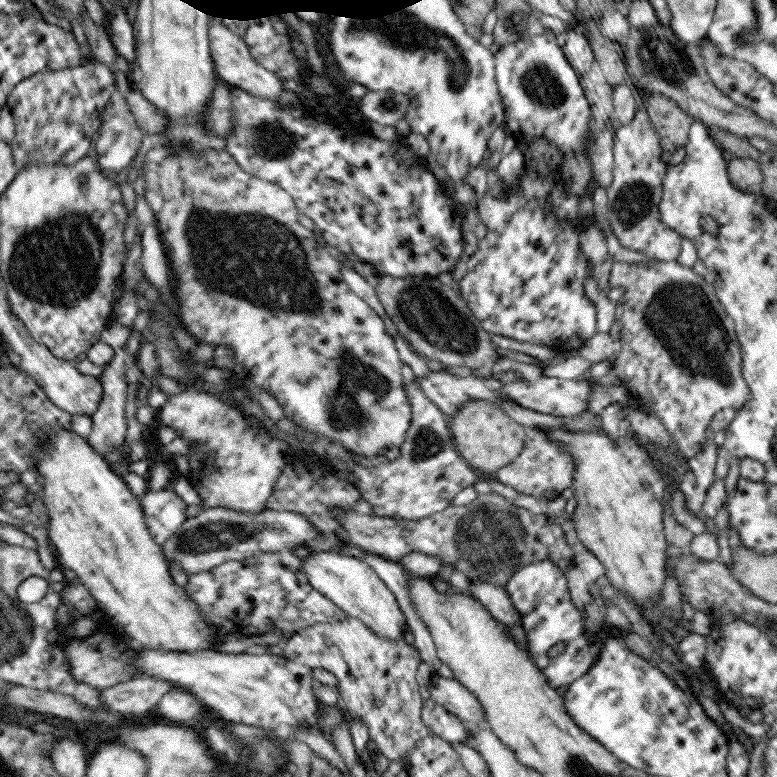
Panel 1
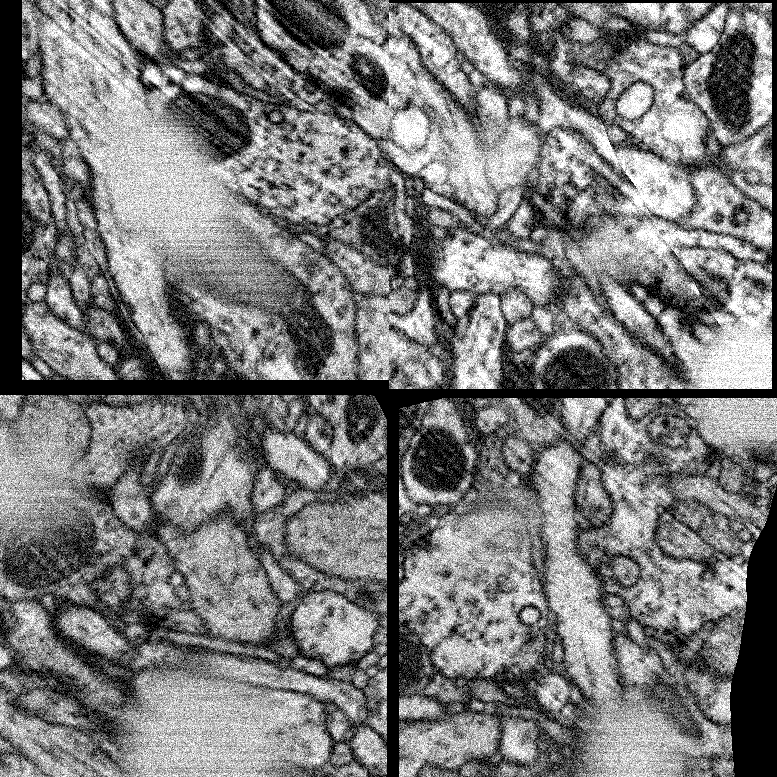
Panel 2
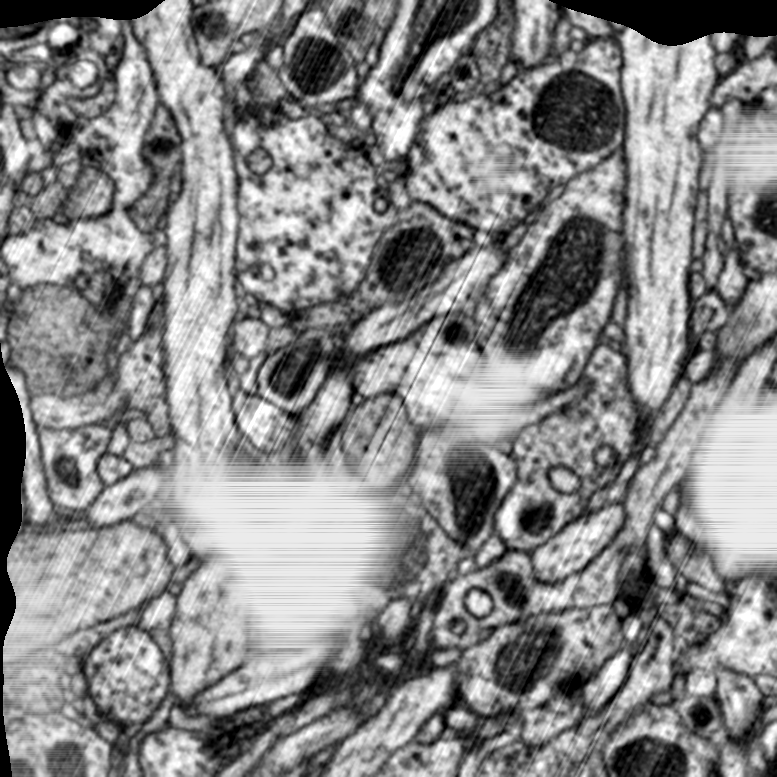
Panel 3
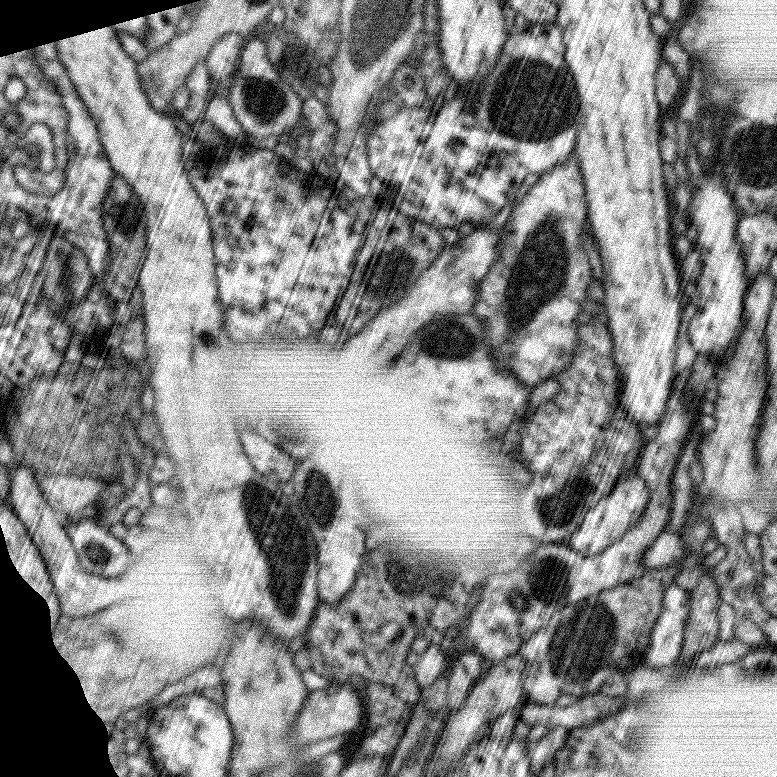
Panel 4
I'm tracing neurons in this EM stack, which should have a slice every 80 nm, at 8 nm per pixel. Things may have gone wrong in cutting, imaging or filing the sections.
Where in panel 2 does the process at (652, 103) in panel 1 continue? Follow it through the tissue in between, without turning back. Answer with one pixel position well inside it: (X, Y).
(593, 503)

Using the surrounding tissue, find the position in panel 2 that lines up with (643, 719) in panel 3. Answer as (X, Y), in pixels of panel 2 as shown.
(577, 328)

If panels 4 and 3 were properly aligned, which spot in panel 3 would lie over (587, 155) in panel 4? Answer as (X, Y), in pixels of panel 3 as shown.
(623, 175)

